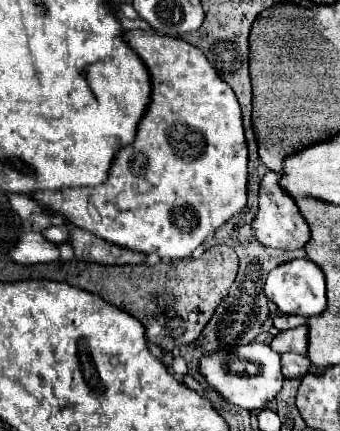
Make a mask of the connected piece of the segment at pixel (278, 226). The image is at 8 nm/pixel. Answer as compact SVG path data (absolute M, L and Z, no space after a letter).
M269 171L263 179L261 179L261 189L259 189L259 213L253 219L253 229L257 239L267 245L267 247L275 247L275 249L285 249L285 251L293 251L293 249L301 249L307 245L309 241L309 225L305 223L303 215L299 213L299 207L295 205L295 201L279 187L279 175L275 171Z

